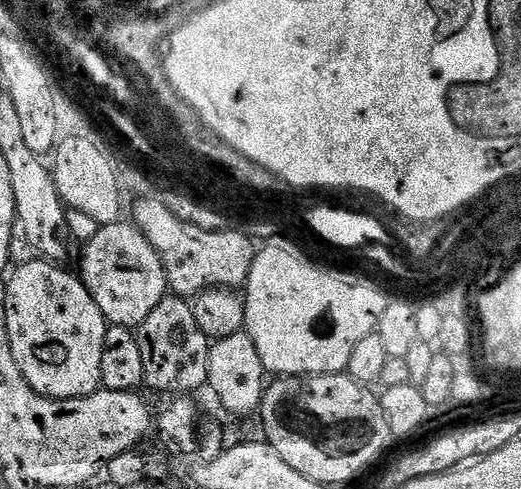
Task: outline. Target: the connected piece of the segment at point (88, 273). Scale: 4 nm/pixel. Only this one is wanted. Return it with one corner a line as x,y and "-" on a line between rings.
133,222
108,223
99,226
95,231
98,232
87,241
86,248
82,251
82,284
88,289
88,293
92,293
92,301
100,305
100,313
104,313
109,326
137,329
144,317
148,317
148,313
152,313
152,309
156,309
156,305
160,305
160,301
167,298
168,284
164,265
148,237
144,237
144,233

